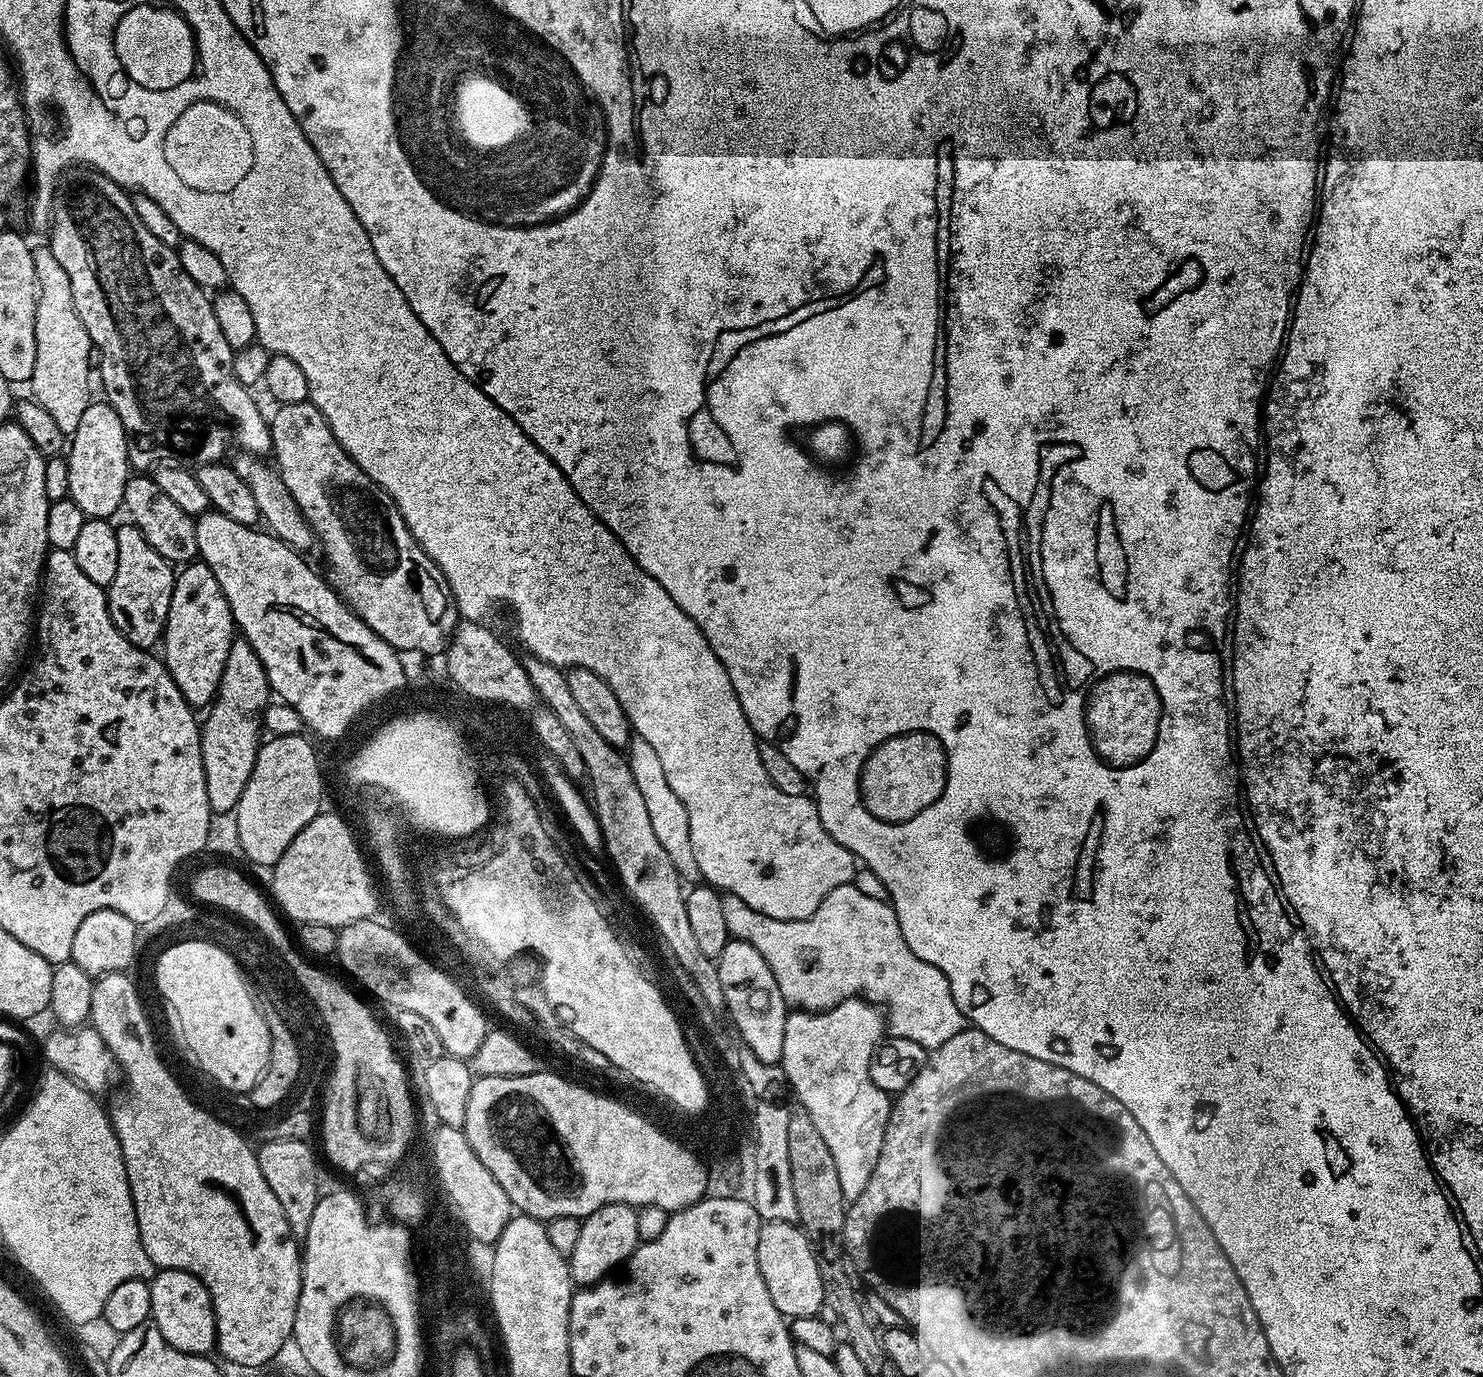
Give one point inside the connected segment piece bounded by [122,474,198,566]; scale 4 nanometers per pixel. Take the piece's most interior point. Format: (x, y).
(172, 531)

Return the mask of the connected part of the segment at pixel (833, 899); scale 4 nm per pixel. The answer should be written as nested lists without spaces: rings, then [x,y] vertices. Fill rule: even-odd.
[[[855,883],[830,890],[830,894],[822,898],[822,906],[818,906],[818,910],[814,910],[810,918],[801,920],[766,918],[766,914],[750,910],[750,906],[742,902],[742,898],[727,894],[722,895],[722,911],[729,937],[750,942],[750,946],[754,946],[754,950],[758,950],[758,954],[766,958],[782,990],[782,998],[793,1009],[824,1012],[827,1008],[838,1006],[843,1000],[863,998],[882,1009],[888,1036],[910,1038],[910,1042],[918,1042],[929,1050],[950,1042],[954,1034],[963,1032],[966,1027],[962,1010],[958,1010],[954,994],[950,994],[950,982],[946,982],[946,974],[942,974],[938,966],[922,962],[922,958],[918,958],[918,954],[914,954],[914,950],[906,946],[906,938],[902,938],[902,926],[898,926],[896,911],[891,903],[888,900],[869,898],[856,888]]]

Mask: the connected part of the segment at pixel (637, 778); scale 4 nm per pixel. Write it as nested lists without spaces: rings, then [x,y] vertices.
[[[633,735],[628,741],[626,755],[630,774],[634,774],[634,782],[638,782],[638,791],[646,801],[650,823],[662,850],[666,850],[670,862],[674,862],[674,870],[681,878],[699,877],[698,862],[694,862],[694,846],[690,846],[690,814],[686,814],[686,806],[682,806],[678,794],[674,794],[670,781],[666,779],[666,773],[662,771],[662,762],[658,759],[657,752],[650,747],[650,742],[646,742],[638,735]]]

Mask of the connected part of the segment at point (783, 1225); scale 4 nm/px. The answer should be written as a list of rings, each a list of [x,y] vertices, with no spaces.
[[[765,1220],[761,1223],[758,1234],[758,1270],[762,1270],[762,1282],[766,1282],[766,1290],[770,1290],[770,1298],[774,1306],[786,1318],[806,1318],[815,1316],[826,1304],[826,1289],[823,1272],[820,1269],[822,1261],[808,1235],[796,1224],[788,1224],[784,1220]]]

